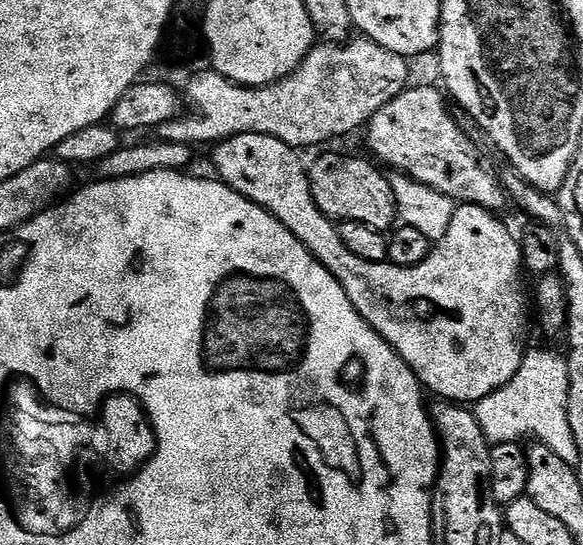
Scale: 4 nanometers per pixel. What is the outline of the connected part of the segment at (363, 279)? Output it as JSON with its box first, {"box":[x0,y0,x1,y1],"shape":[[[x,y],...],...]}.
{"box":[211,133,529,403],"shape":[[[246,133],[218,142],[211,151],[211,161],[219,172],[216,173],[218,180],[262,209],[268,209],[327,268],[329,275],[341,283],[345,295],[349,295],[349,303],[353,303],[355,310],[393,346],[396,355],[415,372],[428,394],[436,393],[436,398],[452,403],[474,403],[485,399],[485,395],[493,395],[493,391],[505,387],[505,383],[517,375],[523,358],[529,353],[529,301],[523,298],[523,281],[519,278],[519,273],[524,272],[523,256],[516,234],[511,234],[492,210],[460,204],[453,223],[449,223],[449,231],[434,242],[425,263],[417,263],[417,267],[402,269],[388,260],[369,263],[341,243],[336,222],[326,217],[313,199],[308,166],[305,161],[303,165],[299,158],[302,156],[290,145],[273,139],[273,135]]]}

